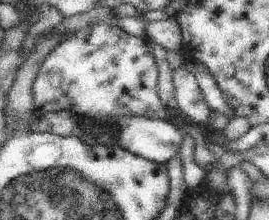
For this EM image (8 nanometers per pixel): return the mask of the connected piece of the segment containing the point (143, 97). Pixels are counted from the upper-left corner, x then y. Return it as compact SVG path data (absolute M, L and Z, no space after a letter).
M105 22L89 25L75 31L69 39L61 41L47 57L32 86L34 116L45 116L50 112L71 111L80 119L106 119L144 116L148 119L165 121L172 116L171 109L159 97L158 66L153 56L153 48L146 38L131 36L119 27L111 27Z

